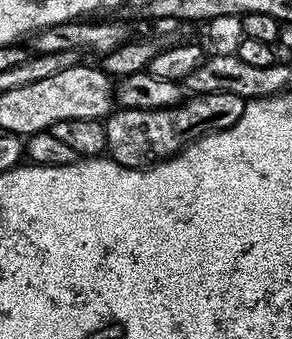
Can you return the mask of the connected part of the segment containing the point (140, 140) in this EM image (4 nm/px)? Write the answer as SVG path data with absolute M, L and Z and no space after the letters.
M202 94L189 95L173 108L159 108L149 112L113 111L104 120L107 155L127 168L150 168L161 160L178 155L187 144L234 126L238 118L242 118L245 103L242 98L238 98L238 94Z

